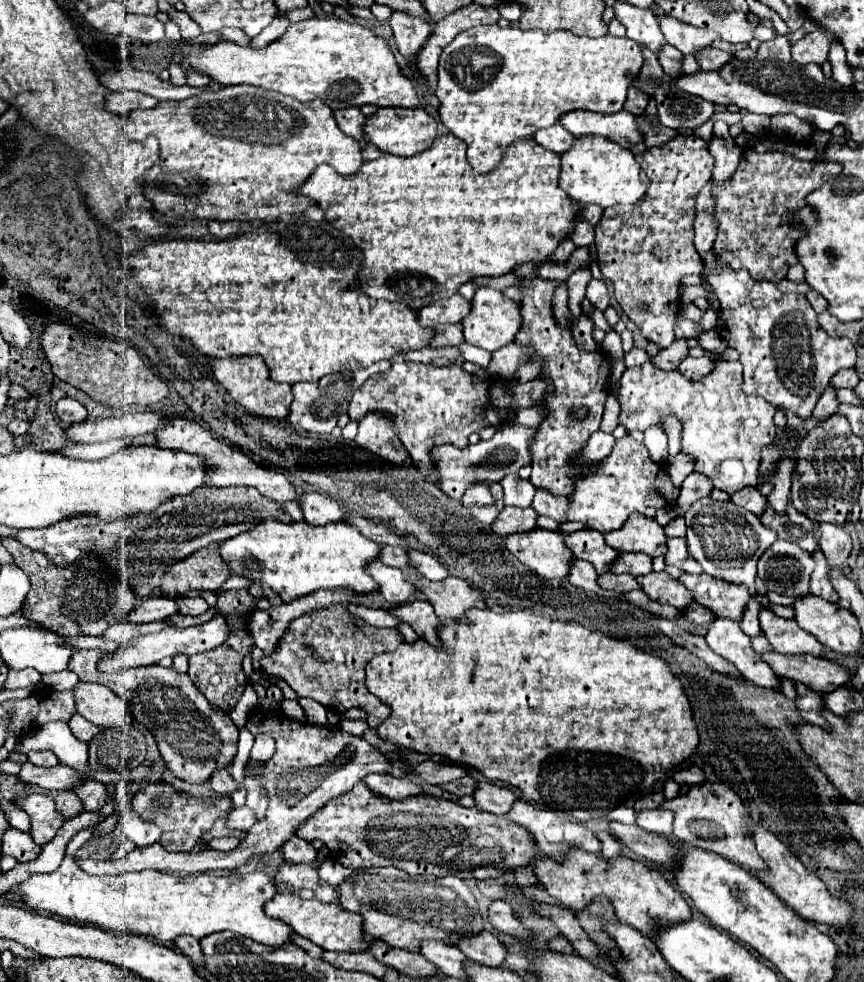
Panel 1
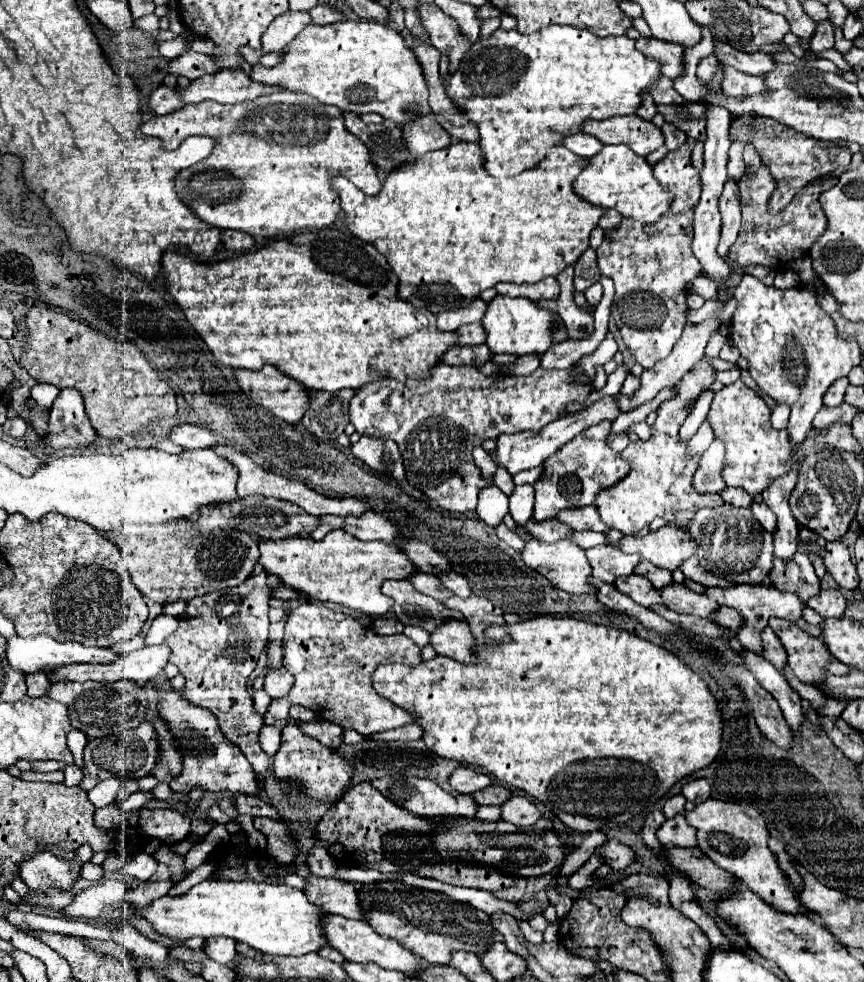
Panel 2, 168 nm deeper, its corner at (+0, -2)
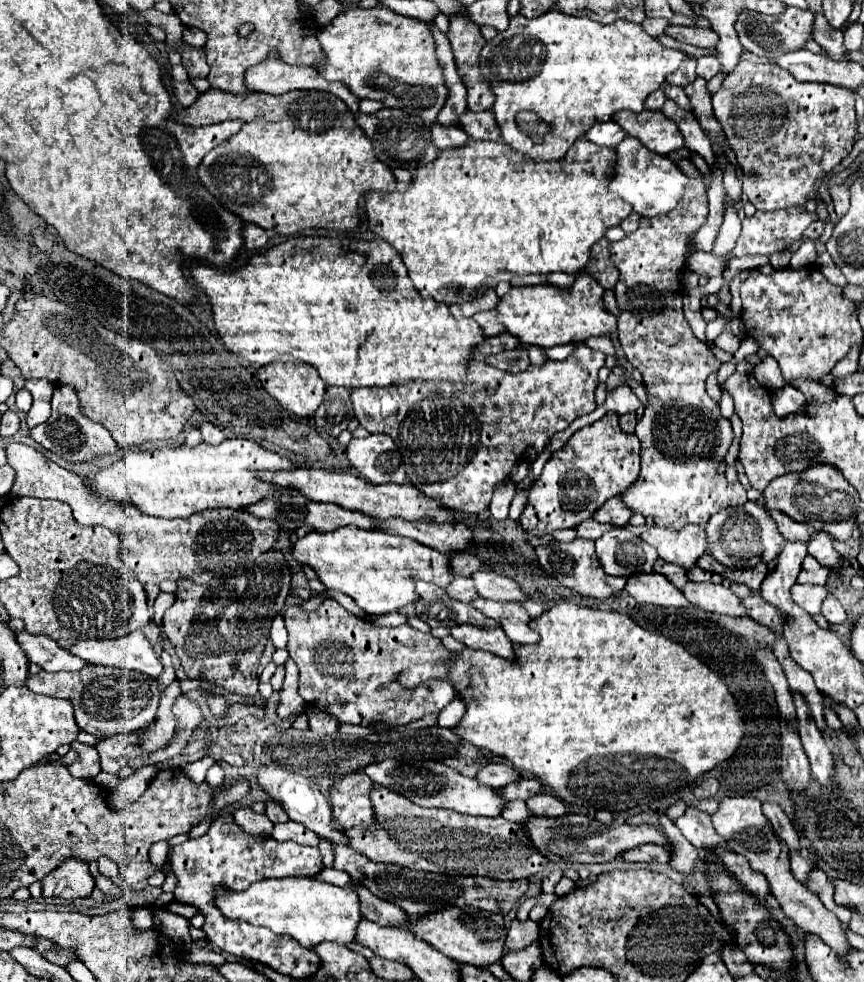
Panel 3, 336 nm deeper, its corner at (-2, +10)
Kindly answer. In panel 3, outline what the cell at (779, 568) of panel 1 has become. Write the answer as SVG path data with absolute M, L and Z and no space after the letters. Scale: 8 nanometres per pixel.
M805 556L797 582L799 584L825 584L827 576L829 576L827 566L821 566L813 556Z

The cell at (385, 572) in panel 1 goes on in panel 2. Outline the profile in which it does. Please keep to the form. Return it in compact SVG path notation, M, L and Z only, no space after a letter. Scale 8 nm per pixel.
M385 580L383 594L393 598L395 602L393 610L401 622L419 624L419 628L427 632L433 632L433 628L441 622L441 618L447 616L459 618L457 612L445 608L439 600L413 590L407 580Z

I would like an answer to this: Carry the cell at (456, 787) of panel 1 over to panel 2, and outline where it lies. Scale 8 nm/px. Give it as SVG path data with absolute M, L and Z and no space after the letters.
M491 784L491 786L487 786L483 790L477 790L477 792L471 794L471 798L477 800L477 804L495 804L495 806L503 804L509 796L511 796L509 790L503 788L501 784Z

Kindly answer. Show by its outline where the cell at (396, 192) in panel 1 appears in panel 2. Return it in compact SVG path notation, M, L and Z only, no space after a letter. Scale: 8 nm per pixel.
M455 142L411 164L393 168L375 196L363 194L343 176L333 176L331 188L341 198L347 228L353 236L375 246L387 258L393 274L399 278L401 300L427 308L433 314L463 308L497 282L533 284L547 276L557 276L565 266L575 264L589 248L589 234L597 226L603 210L581 200L571 188L585 158L567 148L553 146L547 158L535 168L507 178L489 176L481 164L483 154L475 142Z

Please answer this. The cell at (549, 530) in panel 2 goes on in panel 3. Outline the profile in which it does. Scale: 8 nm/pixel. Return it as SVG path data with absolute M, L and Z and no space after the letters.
M587 520L587 522L579 524L577 534L579 534L581 538L591 538L591 540L597 540L599 536L603 536L605 532L609 532L609 530L613 530L613 528L615 528L613 524L599 524L597 520Z

